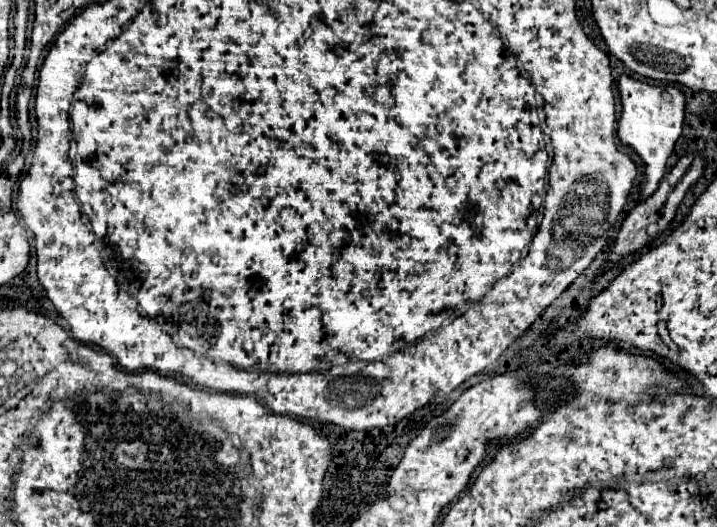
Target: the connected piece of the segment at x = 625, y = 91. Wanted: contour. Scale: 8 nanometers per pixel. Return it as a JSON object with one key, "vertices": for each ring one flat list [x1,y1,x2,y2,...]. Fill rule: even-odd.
{"vertices":[[620,75,618,91,620,91,620,99,622,99,618,137,622,143,632,147,646,163,646,187,640,193,640,199,646,199,658,187,658,183,664,175,664,169,666,169,666,161,672,155,676,139,682,133,686,97,676,85,666,85,666,87,650,85,646,81,634,79,630,75]]}

